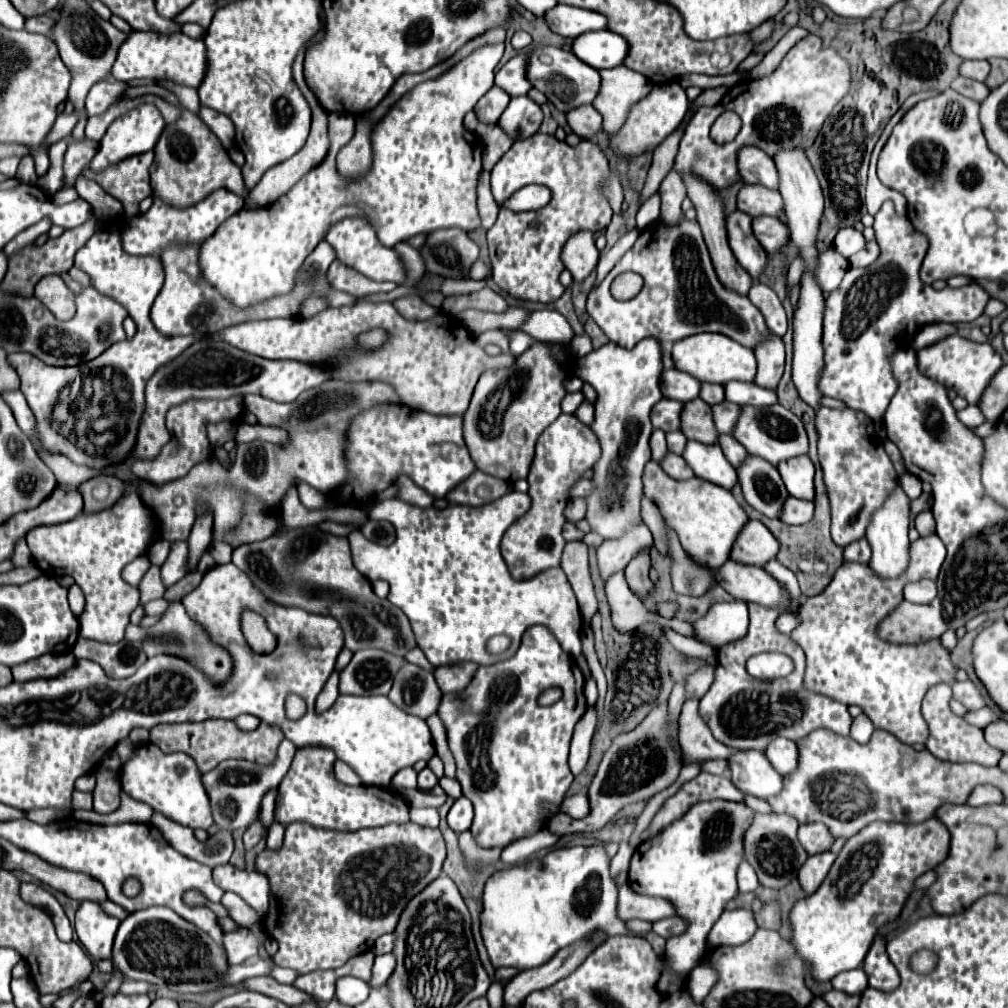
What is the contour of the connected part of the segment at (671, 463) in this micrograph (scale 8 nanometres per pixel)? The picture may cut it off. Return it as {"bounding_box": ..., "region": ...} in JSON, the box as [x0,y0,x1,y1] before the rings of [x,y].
{"bounding_box":[660,451,694,479],"region":[[[668,451],[668,455],[664,457],[664,463],[660,463],[662,469],[666,469],[666,473],[674,479],[690,479],[694,477],[694,471],[686,465],[686,461],[680,455],[672,455]]]}

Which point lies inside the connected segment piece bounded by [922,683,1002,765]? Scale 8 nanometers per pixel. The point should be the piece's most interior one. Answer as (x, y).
(951, 739)

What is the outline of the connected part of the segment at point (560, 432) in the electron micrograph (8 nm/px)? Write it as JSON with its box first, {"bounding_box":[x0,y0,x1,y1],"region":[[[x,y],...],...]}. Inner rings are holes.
{"bounding_box":[500,413,600,579],"region":[[[562,413],[540,435],[528,475],[528,495],[532,499],[532,505],[526,515],[522,515],[508,527],[500,545],[502,557],[514,579],[528,579],[540,571],[560,565],[560,555],[566,543],[562,537],[562,525],[566,523],[564,507],[568,503],[568,491],[580,479],[580,475],[598,461],[598,457],[600,445],[596,435],[590,427],[584,427],[584,423],[576,419],[576,415]]]}

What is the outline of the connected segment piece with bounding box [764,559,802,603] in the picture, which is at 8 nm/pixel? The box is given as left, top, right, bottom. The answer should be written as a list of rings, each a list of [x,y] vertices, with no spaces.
[[[772,559],[772,563],[766,563],[764,565],[766,571],[770,571],[770,575],[778,581],[778,583],[784,583],[784,587],[788,587],[788,593],[792,595],[792,603],[796,603],[796,599],[800,599],[802,603],[802,591],[798,587],[798,581],[796,581],[796,575],[792,571],[788,571],[782,563],[778,563],[776,559]]]

